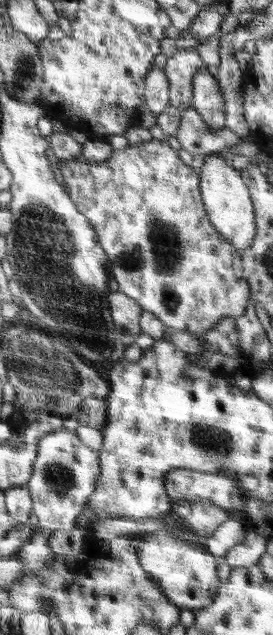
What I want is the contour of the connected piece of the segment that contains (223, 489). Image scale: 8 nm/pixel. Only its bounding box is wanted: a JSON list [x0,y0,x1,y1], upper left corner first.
[166,468,244,510]

